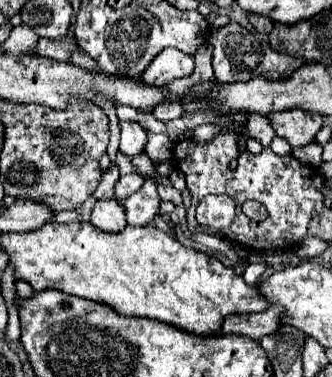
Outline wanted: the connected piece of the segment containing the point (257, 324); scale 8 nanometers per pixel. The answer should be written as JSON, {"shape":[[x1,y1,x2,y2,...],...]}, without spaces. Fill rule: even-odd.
{"shape":[[271,306,269,310,259,314,231,314,223,322,223,334,239,334,259,342,263,336,275,334,281,328,283,310,285,308,281,306]]}

